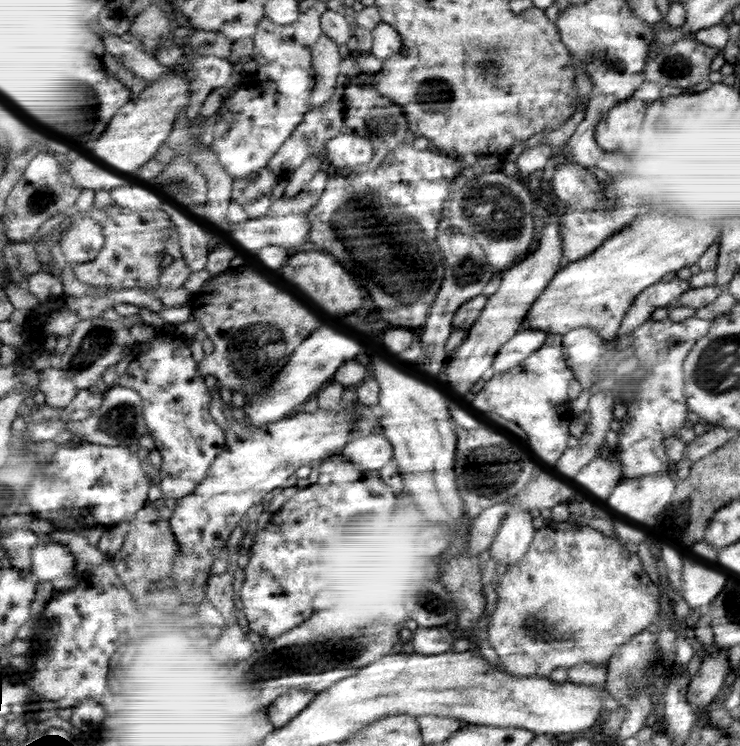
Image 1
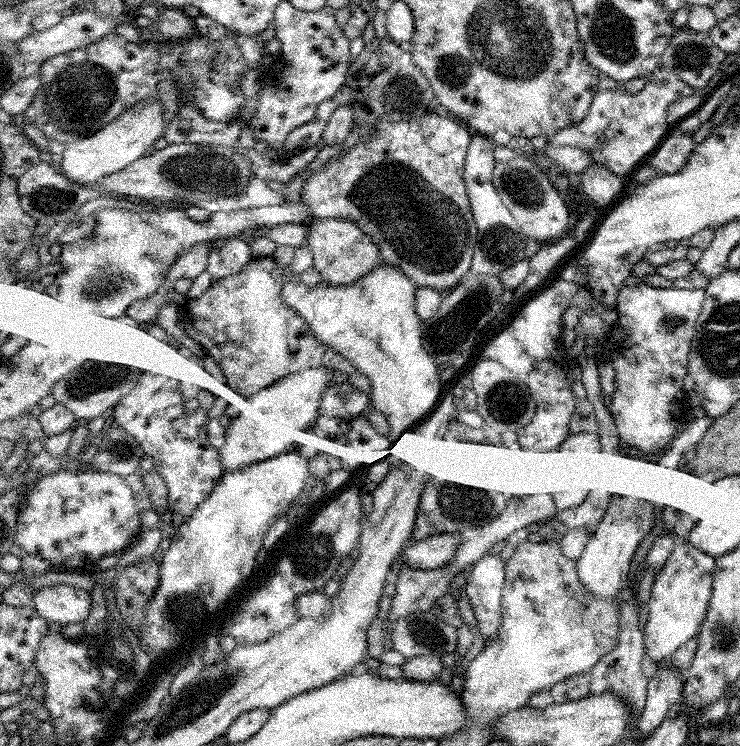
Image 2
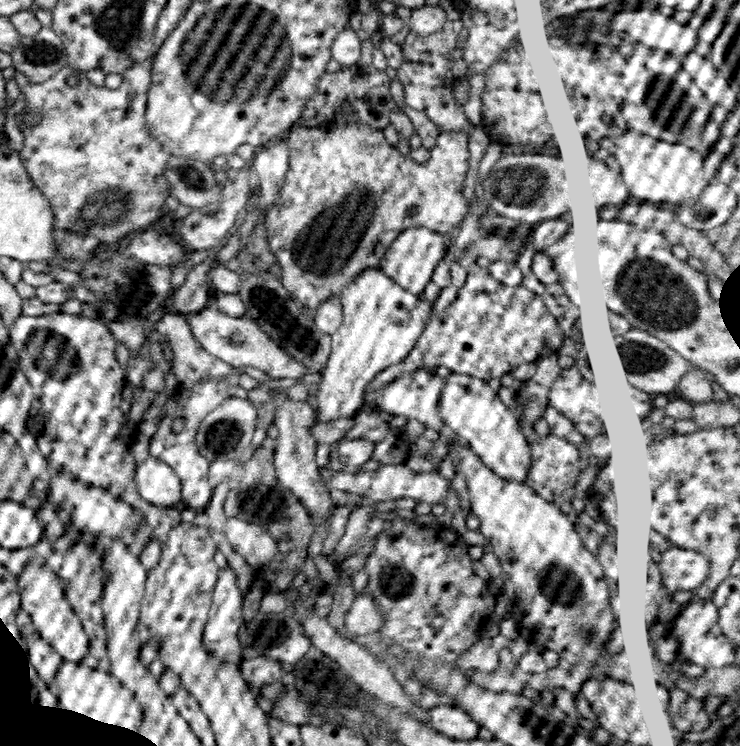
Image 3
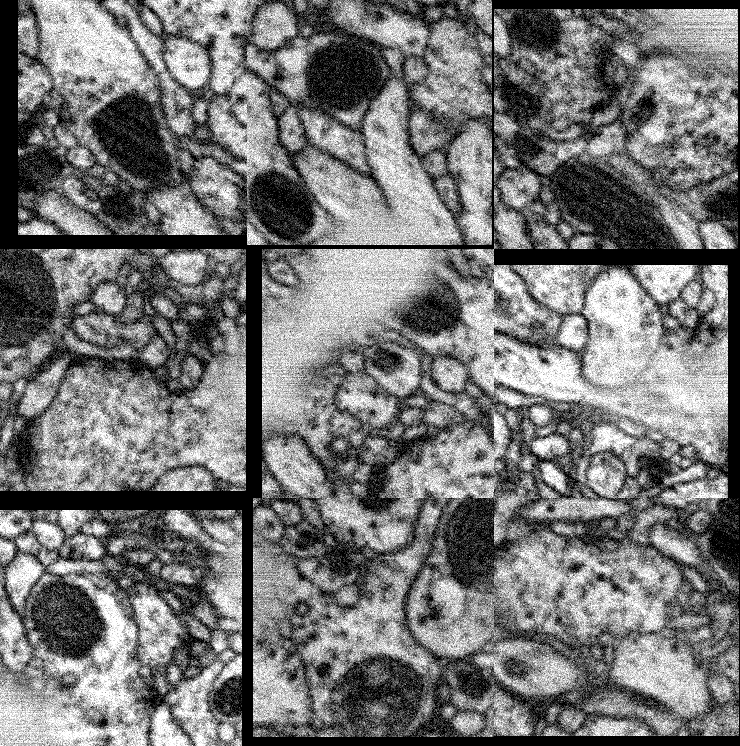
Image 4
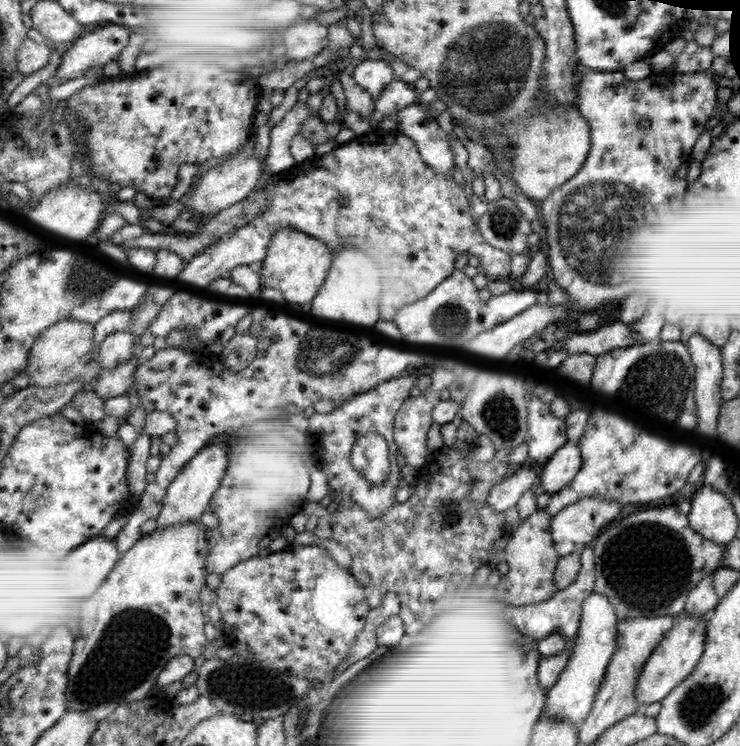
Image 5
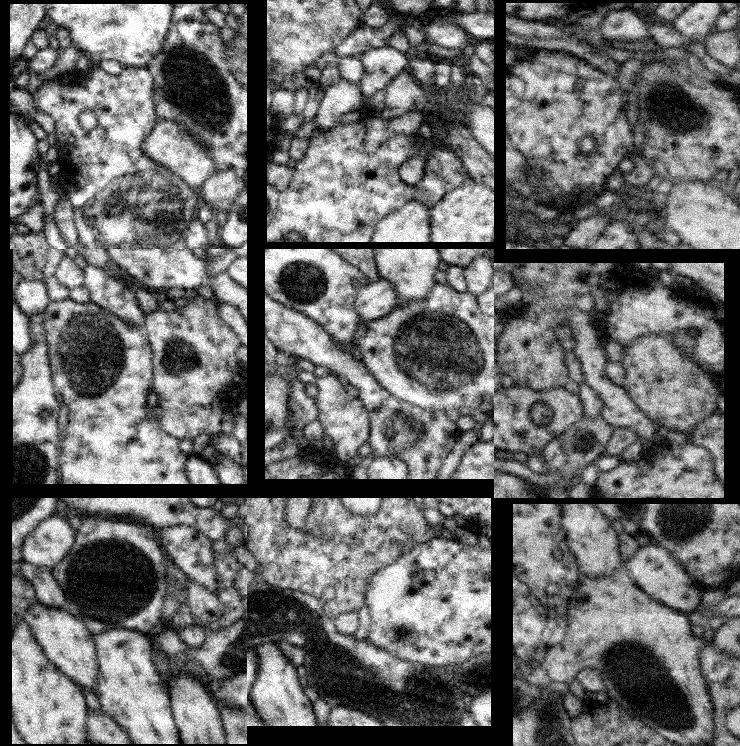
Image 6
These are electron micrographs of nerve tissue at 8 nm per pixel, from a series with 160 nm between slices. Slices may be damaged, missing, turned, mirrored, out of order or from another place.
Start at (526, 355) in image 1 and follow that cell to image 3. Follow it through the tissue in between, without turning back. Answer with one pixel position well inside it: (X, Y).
(211, 331)

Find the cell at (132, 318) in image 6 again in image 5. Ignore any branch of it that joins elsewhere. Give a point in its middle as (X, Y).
(650, 329)

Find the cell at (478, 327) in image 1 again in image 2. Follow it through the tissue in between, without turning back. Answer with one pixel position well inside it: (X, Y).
(263, 676)

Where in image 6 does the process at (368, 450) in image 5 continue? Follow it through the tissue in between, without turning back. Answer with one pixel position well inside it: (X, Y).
(388, 472)

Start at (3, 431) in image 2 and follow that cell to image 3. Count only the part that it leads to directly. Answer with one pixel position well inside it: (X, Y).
(723, 415)

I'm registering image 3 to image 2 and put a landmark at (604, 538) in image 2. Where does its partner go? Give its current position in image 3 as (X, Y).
(115, 528)

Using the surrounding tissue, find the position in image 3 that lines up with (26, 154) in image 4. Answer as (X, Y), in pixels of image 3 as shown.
(490, 668)

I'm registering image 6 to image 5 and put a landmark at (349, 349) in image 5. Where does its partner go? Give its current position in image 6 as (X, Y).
(414, 349)

